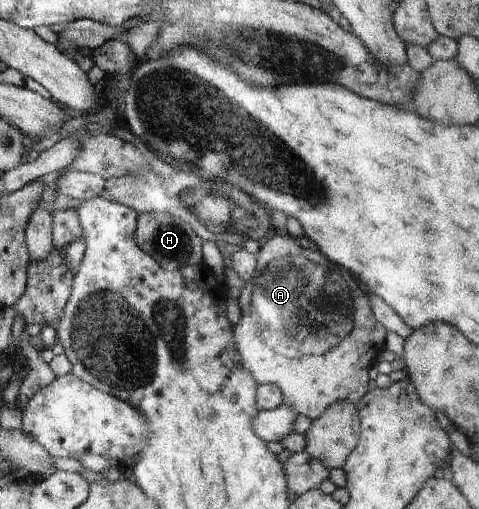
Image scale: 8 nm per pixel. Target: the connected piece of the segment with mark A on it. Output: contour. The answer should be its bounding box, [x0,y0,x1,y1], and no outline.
[232,231,387,420]

